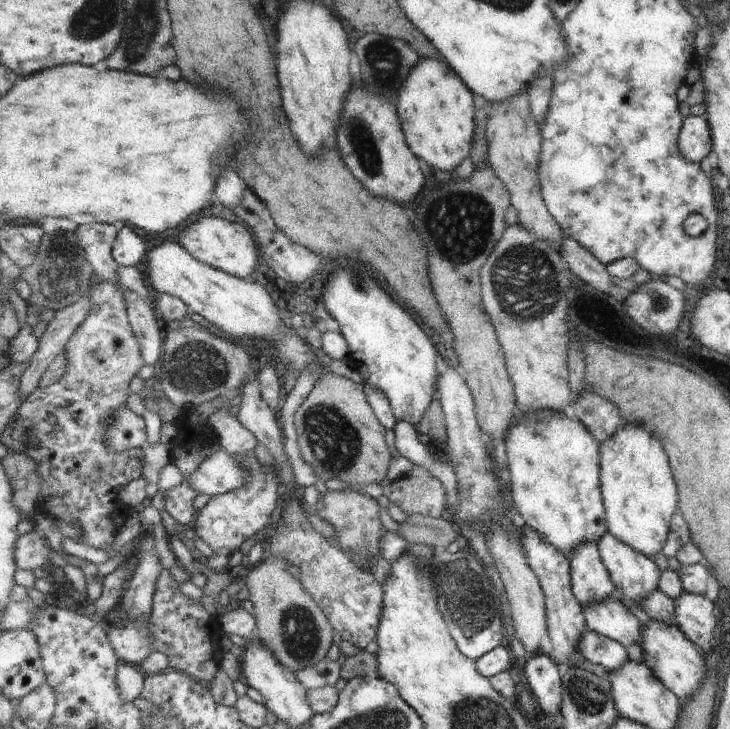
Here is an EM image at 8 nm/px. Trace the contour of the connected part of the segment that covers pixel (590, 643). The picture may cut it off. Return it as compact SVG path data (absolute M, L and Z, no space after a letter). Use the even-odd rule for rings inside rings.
M587 630L582 637L581 652L587 661L602 666L609 673L619 671L629 661L627 650L619 642L591 630Z

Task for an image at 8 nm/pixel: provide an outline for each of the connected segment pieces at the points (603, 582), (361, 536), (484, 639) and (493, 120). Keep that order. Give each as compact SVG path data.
M597 543L582 545L569 560L572 567L574 594L585 609L596 601L611 601L614 582L603 563Z
M349 486L345 490L327 491L320 496L315 505L315 512L326 522L331 522L338 532L340 549L364 572L369 573L373 561L382 558L381 538L386 530L381 522L381 506L371 497L368 491Z
M455 541L447 549L433 547L432 552L438 608L459 651L477 662L502 644L508 646L507 628L503 625L503 608L495 590L495 580L490 580L489 570L480 558L462 542Z
M520 95L507 103L489 104L486 107L489 113L486 128L489 162L494 174L511 194L512 206L518 211L518 223L539 240L545 240L556 252L563 254L566 234L542 196L539 168L544 139L541 126L532 118L530 98Z

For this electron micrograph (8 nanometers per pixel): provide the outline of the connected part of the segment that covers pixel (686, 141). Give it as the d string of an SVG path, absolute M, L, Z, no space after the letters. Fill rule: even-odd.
M687 116L679 132L678 152L691 163L699 163L713 147L713 136L705 116Z

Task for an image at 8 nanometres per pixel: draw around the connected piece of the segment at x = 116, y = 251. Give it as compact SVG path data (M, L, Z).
M124 226L119 230L112 251L113 259L119 266L142 268L148 252L145 242L133 232L130 226Z

